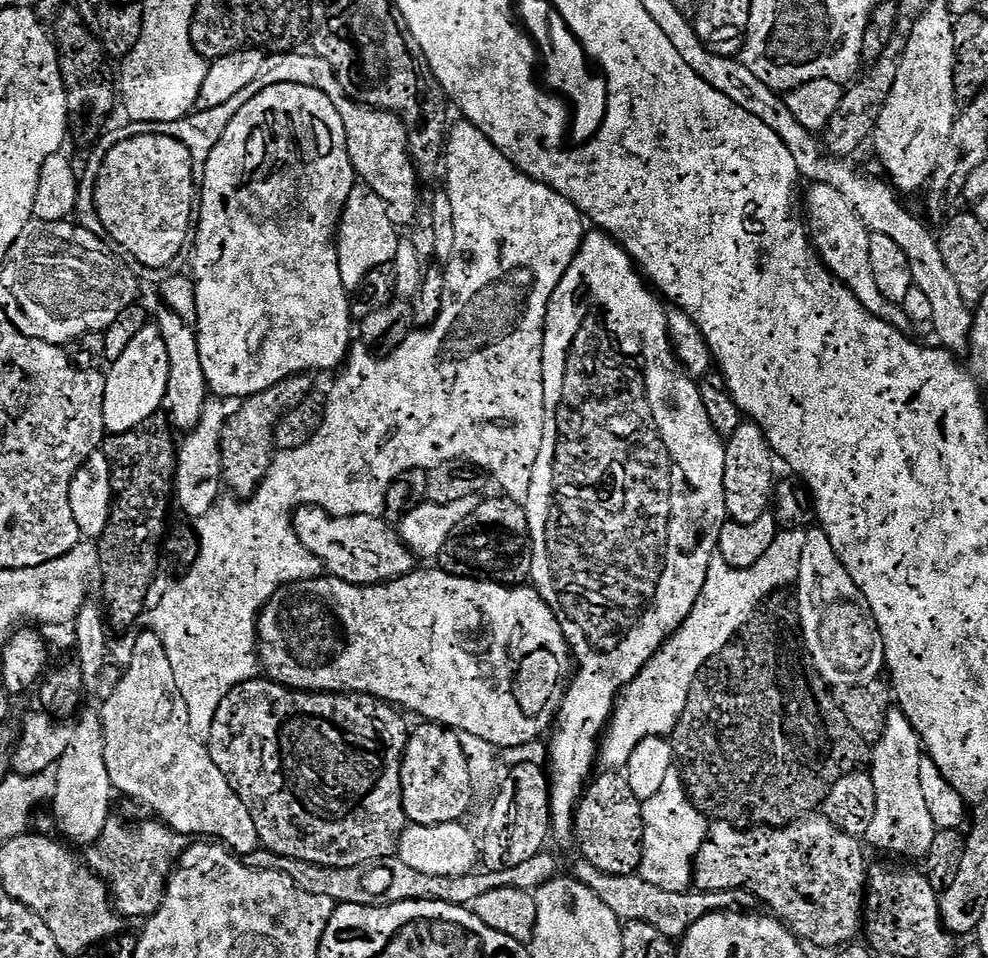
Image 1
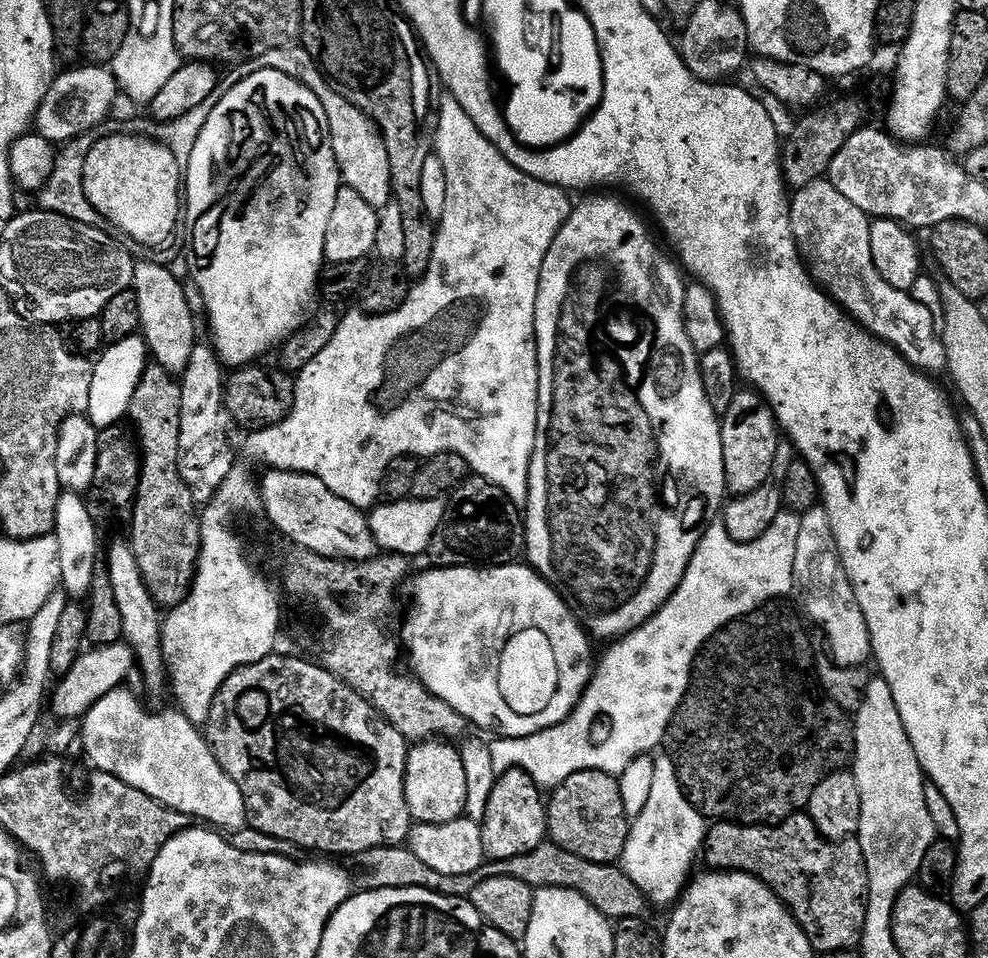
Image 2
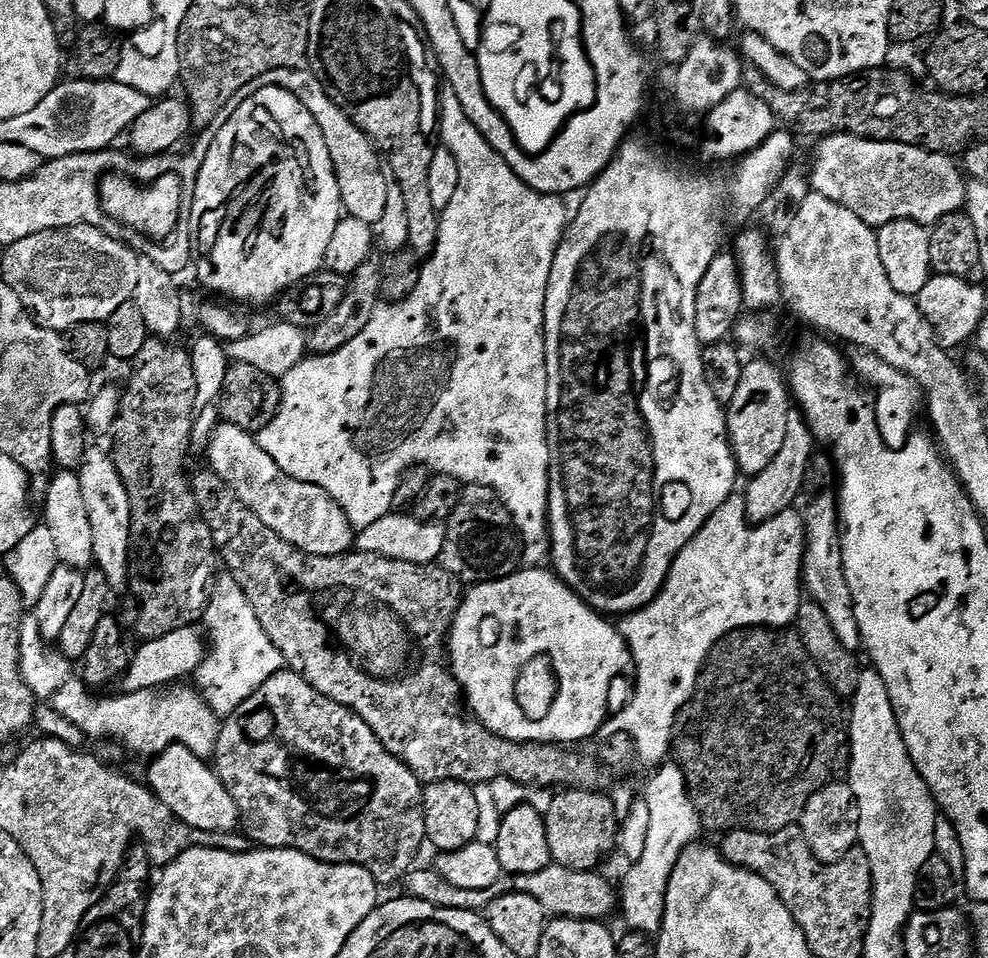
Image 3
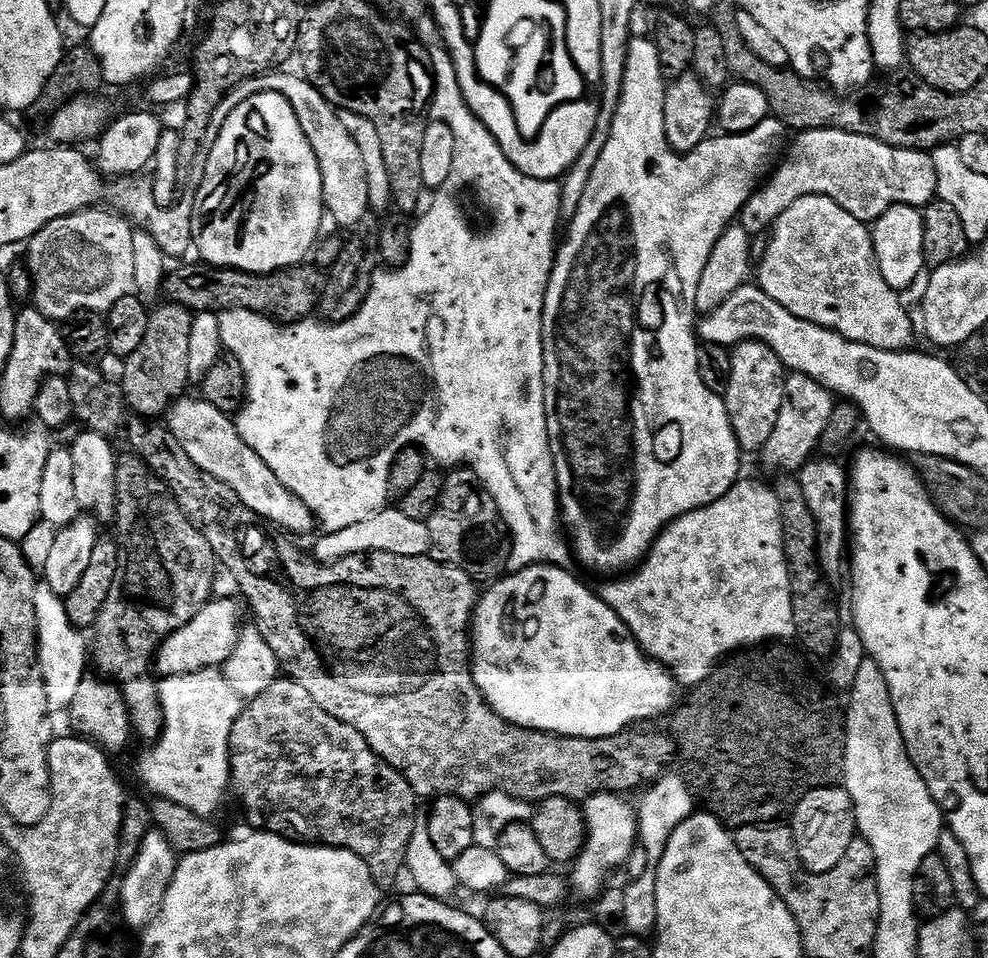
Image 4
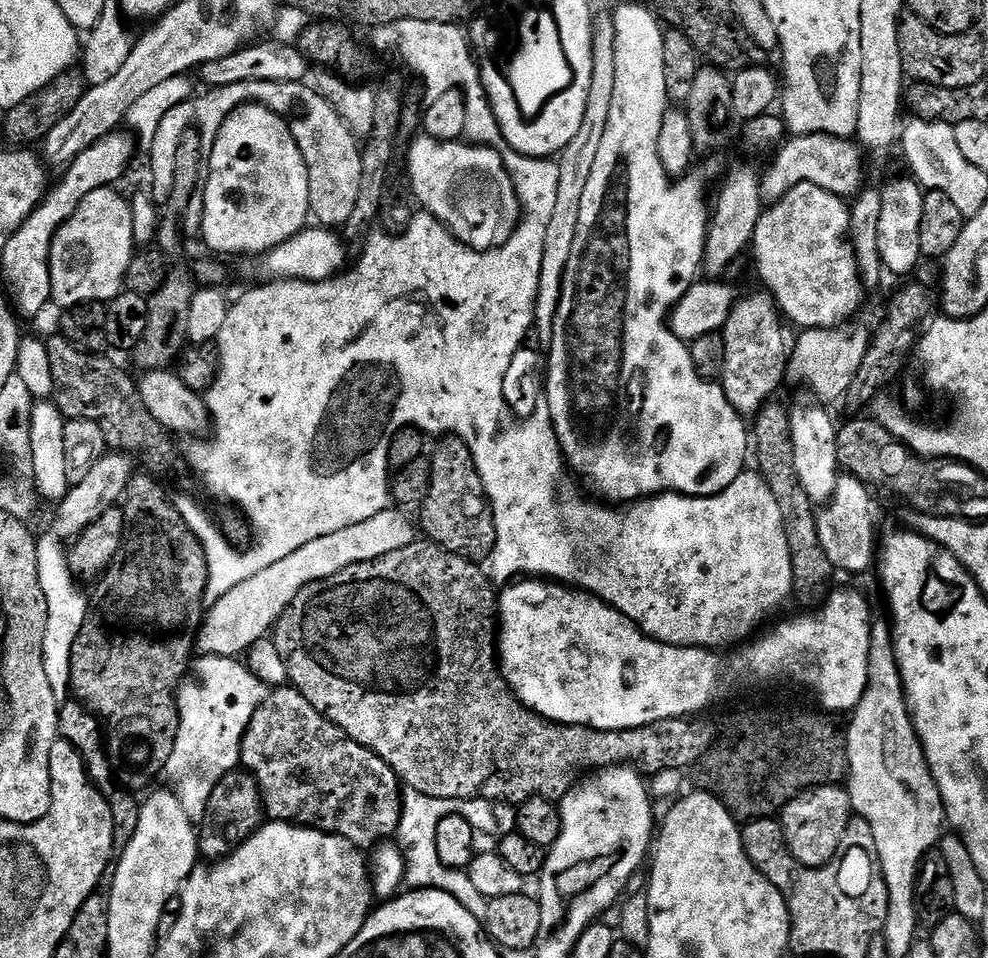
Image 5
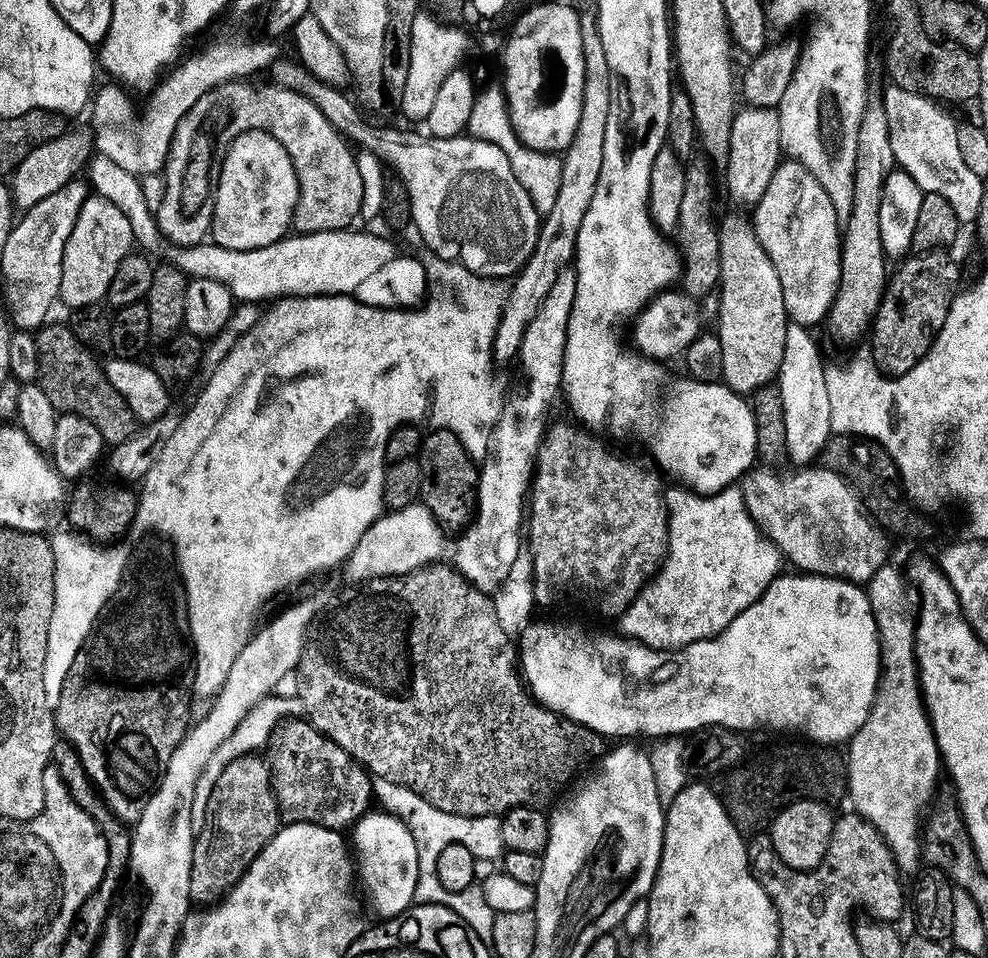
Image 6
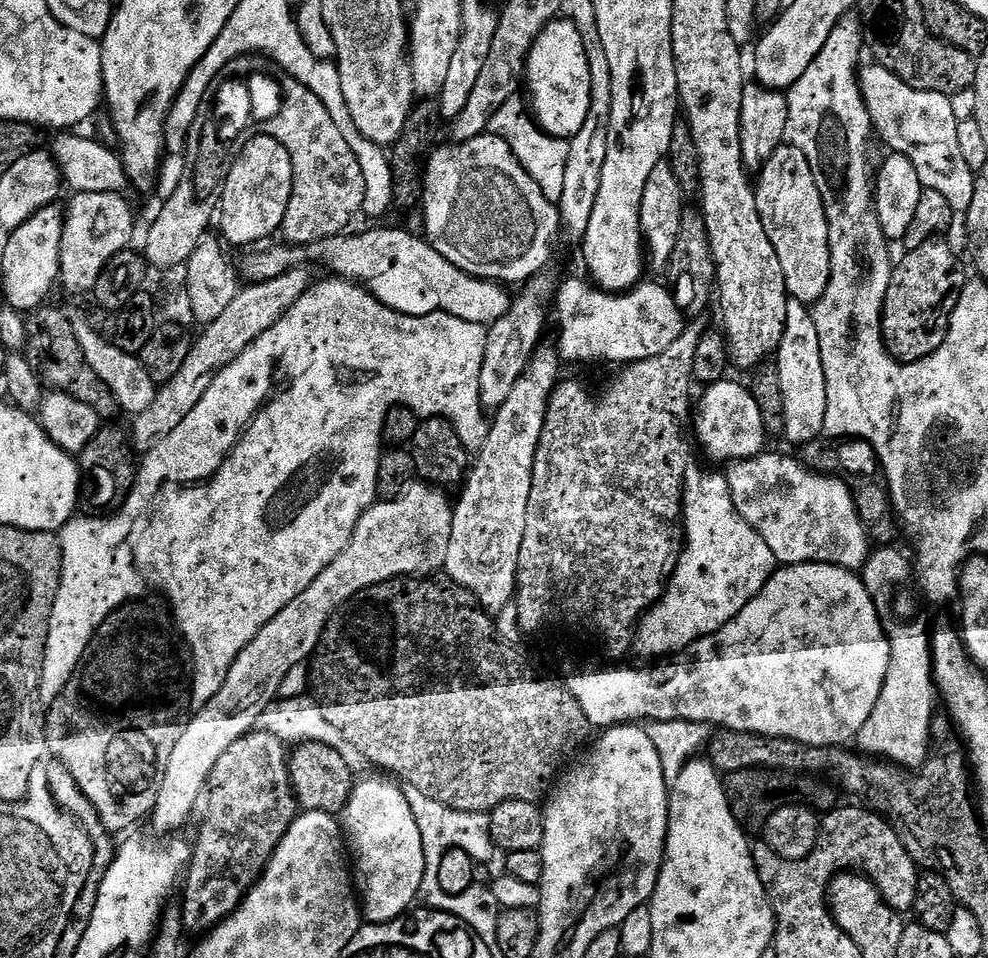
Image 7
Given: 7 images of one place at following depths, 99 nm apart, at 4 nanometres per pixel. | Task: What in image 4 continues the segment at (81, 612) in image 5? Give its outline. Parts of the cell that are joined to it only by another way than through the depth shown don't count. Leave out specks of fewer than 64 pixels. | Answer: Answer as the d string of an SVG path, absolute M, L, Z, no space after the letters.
M45 586L37 587L32 596L36 611L36 639L38 641L38 675L44 682L49 713L63 713L72 703L78 684L86 677L84 666L90 662L90 652L81 633L73 627L64 609L64 600Z

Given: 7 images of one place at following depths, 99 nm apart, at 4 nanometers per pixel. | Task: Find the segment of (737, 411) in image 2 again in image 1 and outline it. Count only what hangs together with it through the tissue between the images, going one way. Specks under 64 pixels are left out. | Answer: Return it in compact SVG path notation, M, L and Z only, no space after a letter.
M740 422L733 427L726 440L726 474L724 475L726 510L733 521L756 521L773 503L774 485L777 483L778 475L776 476L776 468L772 465L772 460L774 461L773 450L764 437L764 431L758 425L751 422Z

